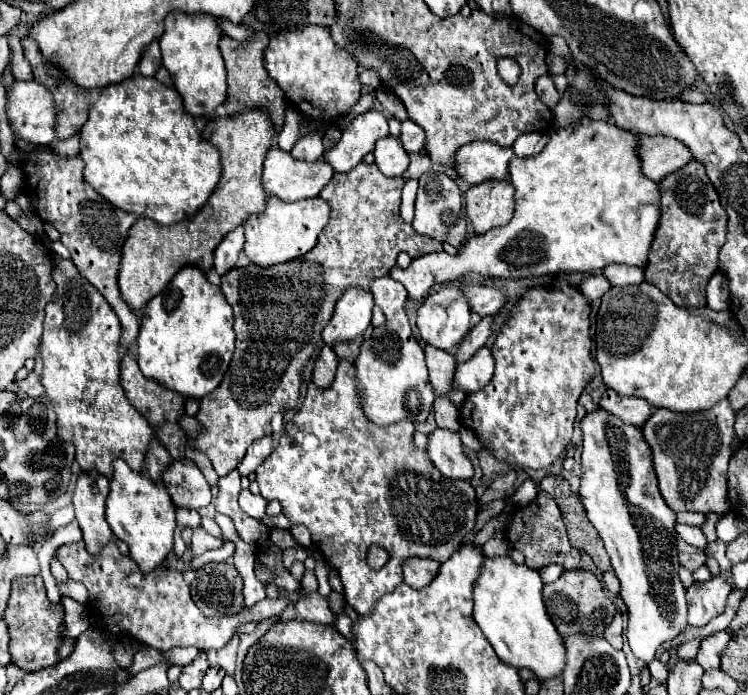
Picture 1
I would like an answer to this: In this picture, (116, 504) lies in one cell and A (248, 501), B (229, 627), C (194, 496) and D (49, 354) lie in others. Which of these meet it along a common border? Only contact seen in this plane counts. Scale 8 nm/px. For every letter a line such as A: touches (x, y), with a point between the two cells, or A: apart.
A: apart
B: touches (140, 568)
C: touches (168, 493)
D: touches (126, 463)

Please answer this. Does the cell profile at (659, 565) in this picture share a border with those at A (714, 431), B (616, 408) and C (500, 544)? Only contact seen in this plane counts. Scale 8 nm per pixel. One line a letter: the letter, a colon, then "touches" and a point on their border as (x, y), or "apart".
A: touches (655, 473)
B: touches (619, 418)
C: apart

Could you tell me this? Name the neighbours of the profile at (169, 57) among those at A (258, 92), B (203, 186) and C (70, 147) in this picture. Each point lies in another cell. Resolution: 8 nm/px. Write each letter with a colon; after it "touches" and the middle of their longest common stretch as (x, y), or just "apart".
A: touches (225, 70)
B: touches (185, 104)
C: apart

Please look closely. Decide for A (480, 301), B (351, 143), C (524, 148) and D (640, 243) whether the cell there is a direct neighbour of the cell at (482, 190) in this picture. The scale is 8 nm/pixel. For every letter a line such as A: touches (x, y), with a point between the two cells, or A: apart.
A: apart
B: apart
C: apart
D: touches (511, 215)

